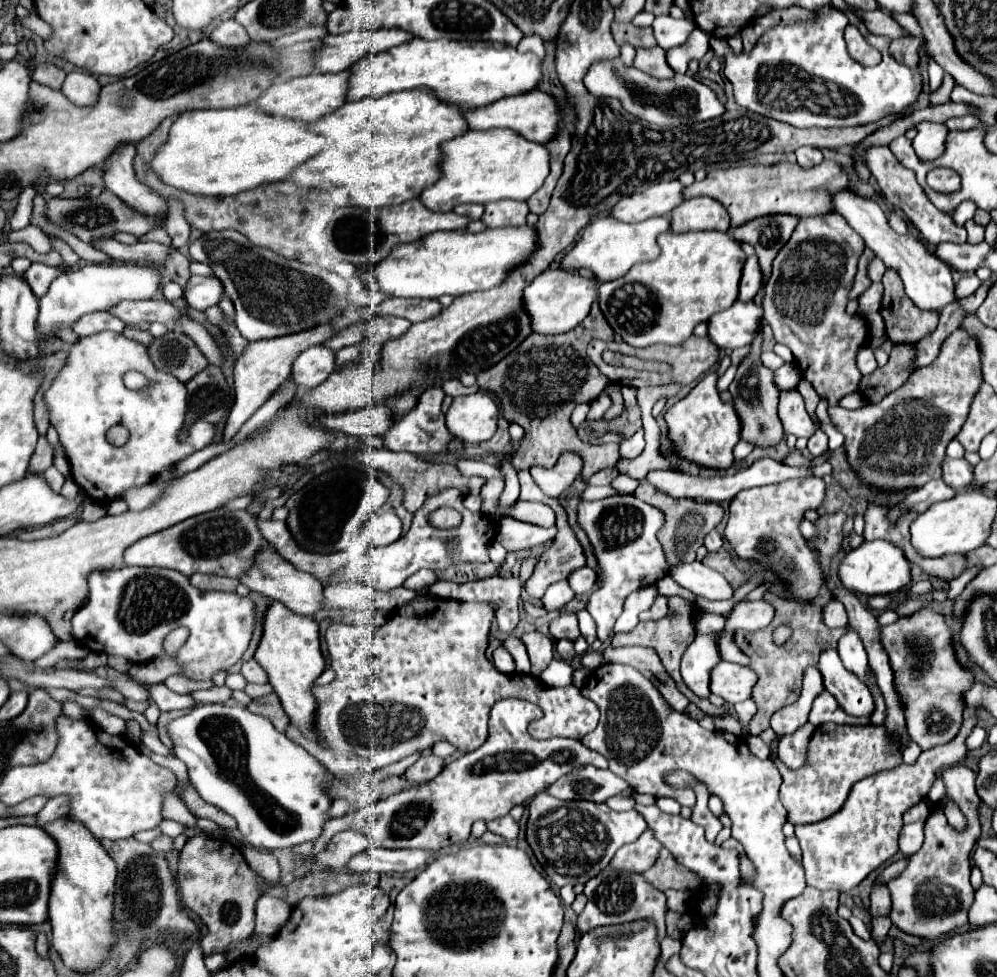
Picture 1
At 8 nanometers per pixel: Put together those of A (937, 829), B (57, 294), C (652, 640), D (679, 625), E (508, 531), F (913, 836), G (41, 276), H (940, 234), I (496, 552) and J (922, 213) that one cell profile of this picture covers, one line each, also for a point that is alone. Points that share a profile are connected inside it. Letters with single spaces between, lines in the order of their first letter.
A
B
C D
E
F
G
H J
I

